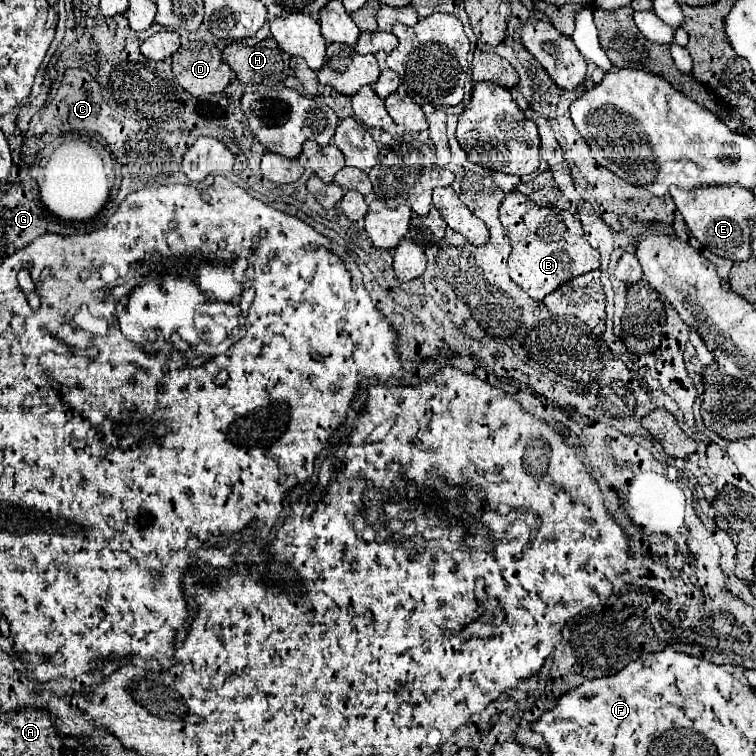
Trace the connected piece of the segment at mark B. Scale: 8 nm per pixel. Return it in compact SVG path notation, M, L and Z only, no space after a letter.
M513 190L503 198L499 208L501 224L513 242L509 256L511 278L539 302L563 282L599 268L599 252L583 238L575 208L557 208L557 202L559 200L545 200L545 204L537 204L535 198L529 200L523 192Z

